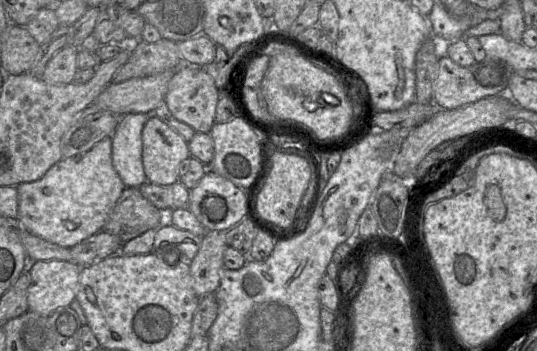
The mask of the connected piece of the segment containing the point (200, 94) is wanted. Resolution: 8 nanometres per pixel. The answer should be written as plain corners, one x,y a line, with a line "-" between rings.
181,64
168,83
164,101
171,114
195,132
209,133
215,123
216,105
221,96
213,78
200,66

